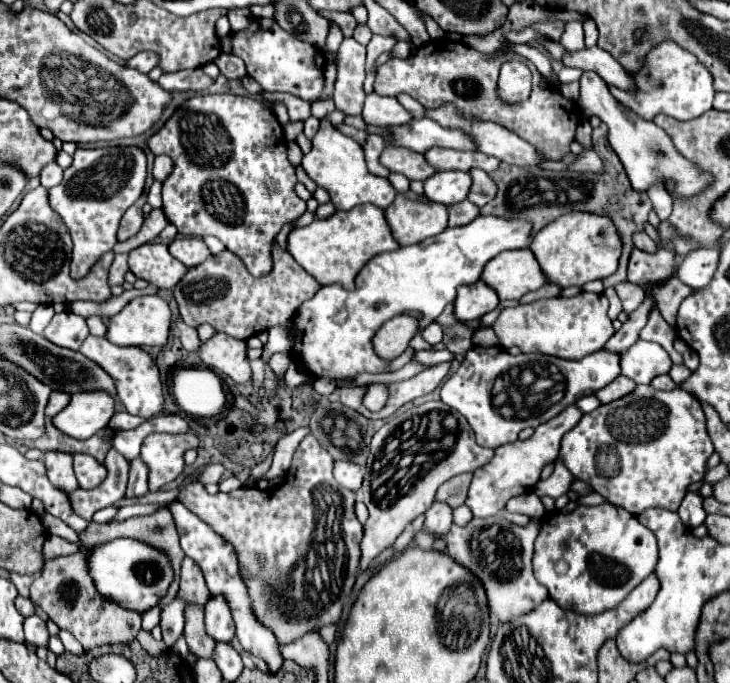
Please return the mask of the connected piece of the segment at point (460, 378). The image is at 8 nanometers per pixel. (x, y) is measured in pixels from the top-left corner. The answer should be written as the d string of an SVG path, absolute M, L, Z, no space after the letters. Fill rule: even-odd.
M470 347L464 355L462 365L458 371L448 377L448 381L442 385L442 401L456 411L460 411L470 427L476 433L476 443L482 447L500 447L504 443L516 441L518 433L526 427L536 429L538 425L550 421L560 411L564 411L568 405L574 405L580 397L592 395L606 387L610 381L614 381L620 375L620 353L612 353L608 349L598 349L582 359L570 361L570 359L558 359L552 355L510 355L504 347Z

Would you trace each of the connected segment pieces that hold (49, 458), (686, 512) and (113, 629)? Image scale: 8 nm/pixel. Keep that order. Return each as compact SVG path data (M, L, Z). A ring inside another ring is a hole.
M66 451L46 453L44 463L46 463L46 473L48 473L48 479L52 485L56 485L64 493L72 493L74 489L78 489L70 453L66 453Z
M696 491L686 493L686 497L682 499L682 505L678 509L678 515L688 529L702 525L706 519L706 511L702 509L702 497Z
M82 551L68 557L46 561L42 567L42 575L32 583L30 599L34 601L34 605L42 607L44 613L60 629L70 631L86 651L100 645L126 643L130 639L136 639L140 631L140 623L142 623L140 613L126 611L118 603L108 601L98 593L88 573L88 557Z

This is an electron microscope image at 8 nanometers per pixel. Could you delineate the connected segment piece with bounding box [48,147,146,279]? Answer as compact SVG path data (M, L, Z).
M138 147L76 149L72 165L60 185L48 189L50 207L66 223L72 241L70 277L84 279L96 261L116 245L116 231L124 211L142 195L146 183L146 155Z

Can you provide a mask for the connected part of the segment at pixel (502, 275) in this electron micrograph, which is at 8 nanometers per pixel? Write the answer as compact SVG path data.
M518 249L518 251L506 251L500 253L498 257L494 257L494 261L490 261L480 277L482 281L490 283L490 287L496 289L500 299L520 299L522 295L526 295L528 291L536 291L542 285L546 285L546 277L534 257L534 253L530 249Z

